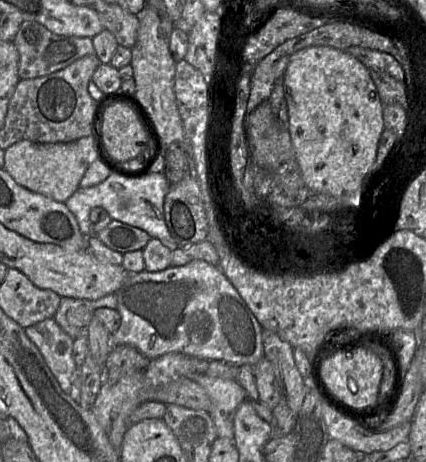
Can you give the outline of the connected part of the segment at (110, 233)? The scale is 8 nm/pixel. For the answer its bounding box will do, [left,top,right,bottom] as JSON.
[96,220,151,254]

